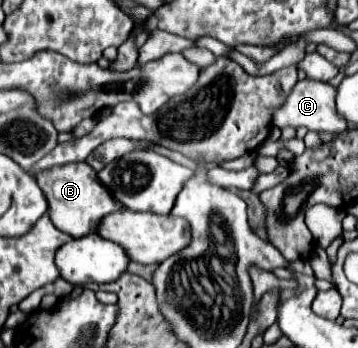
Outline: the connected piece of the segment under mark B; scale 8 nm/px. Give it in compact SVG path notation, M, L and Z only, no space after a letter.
M87 163L53 167L53 171L41 171L41 175L37 175L35 179L49 201L49 217L53 219L53 223L57 223L57 229L73 237L97 233L103 217L123 209L123 205L113 199L109 189L97 179L97 171L93 171L93 167L89 167Z

